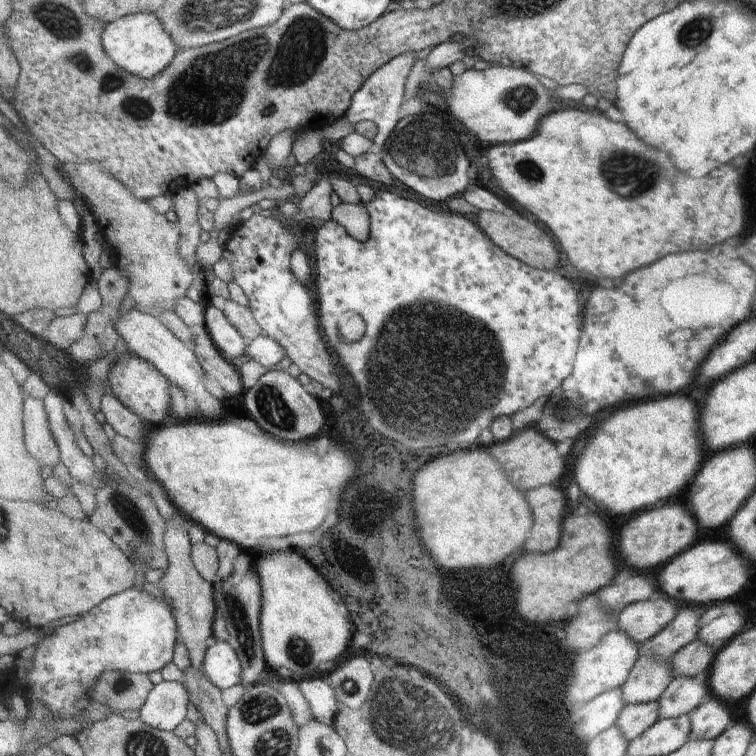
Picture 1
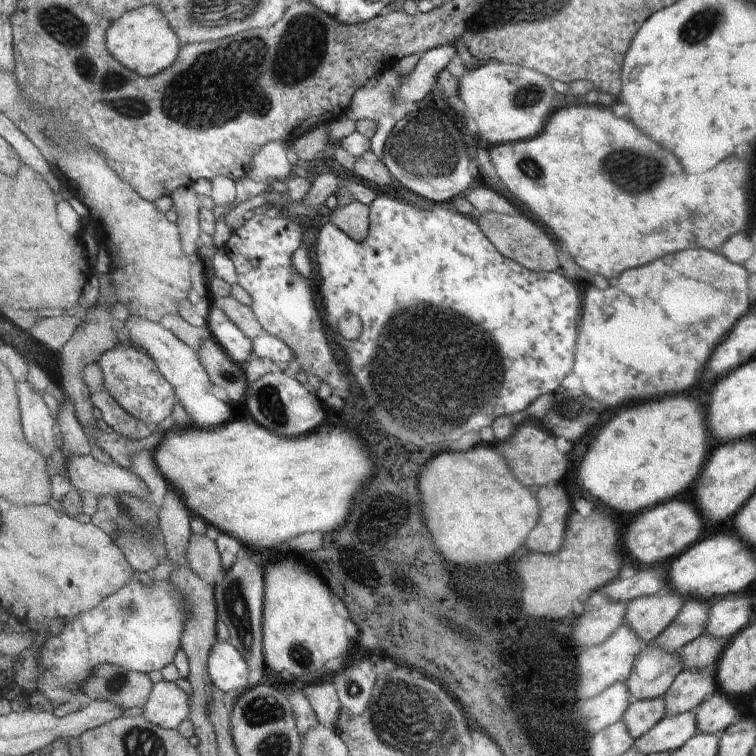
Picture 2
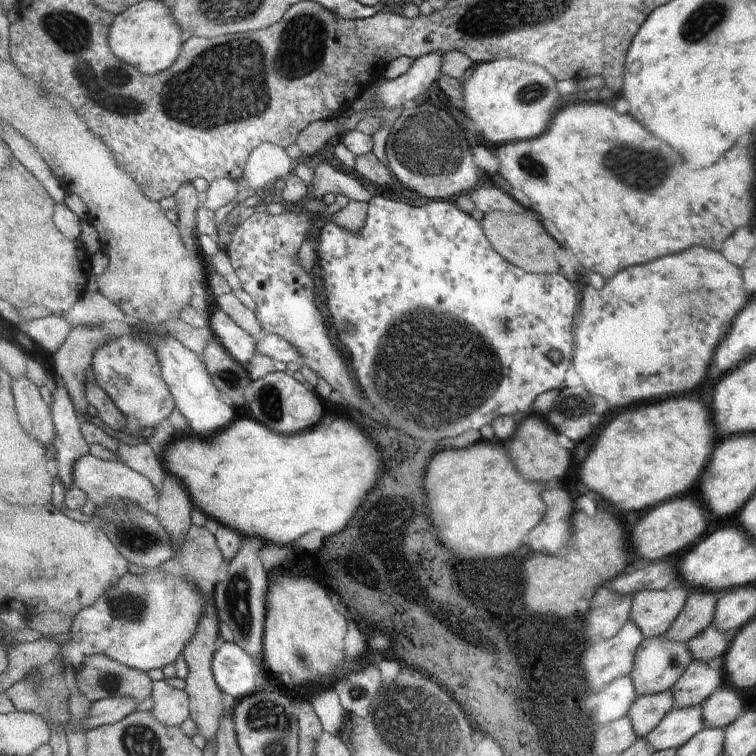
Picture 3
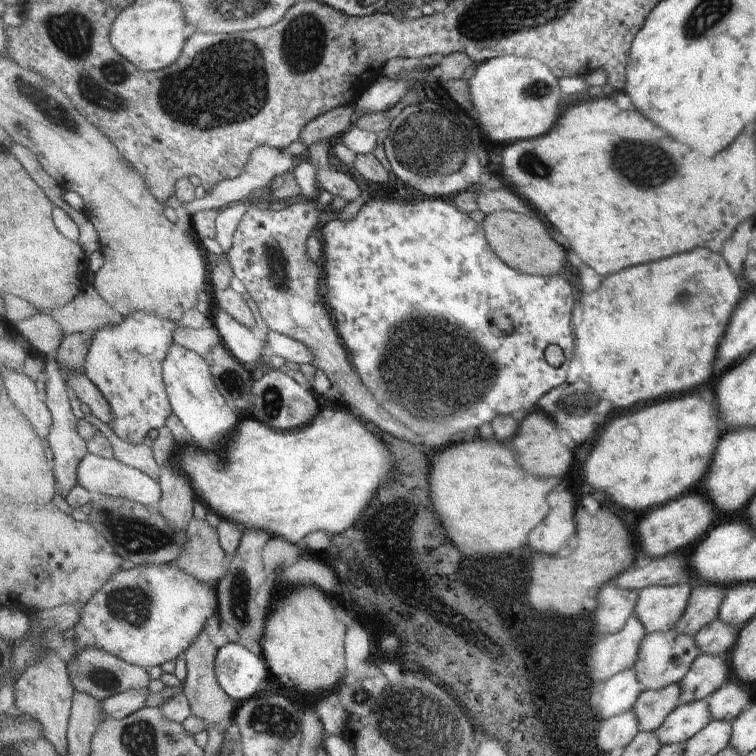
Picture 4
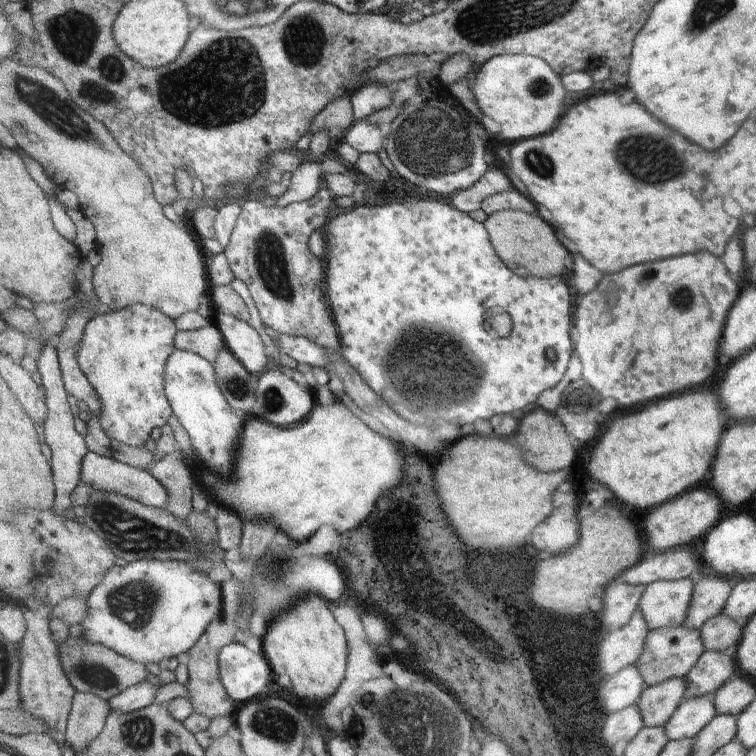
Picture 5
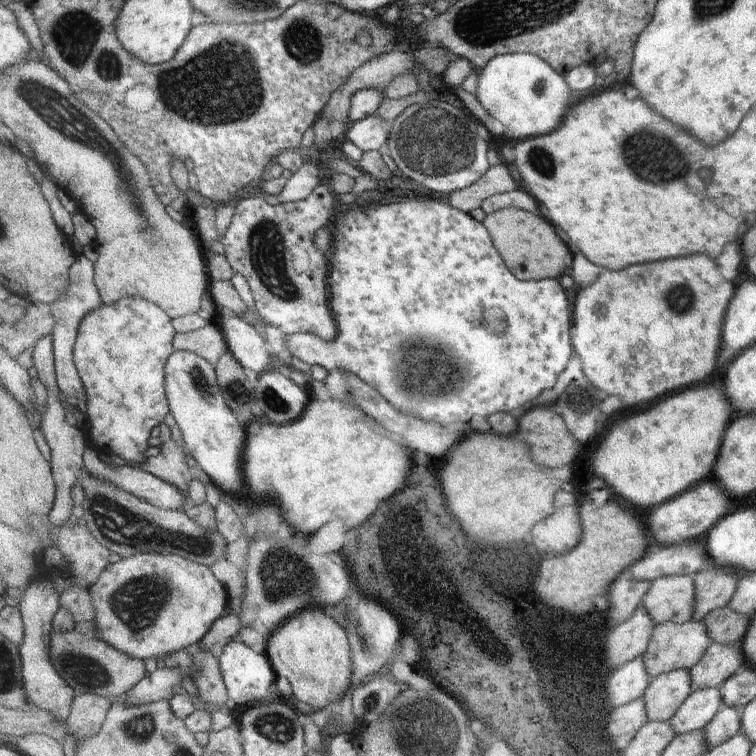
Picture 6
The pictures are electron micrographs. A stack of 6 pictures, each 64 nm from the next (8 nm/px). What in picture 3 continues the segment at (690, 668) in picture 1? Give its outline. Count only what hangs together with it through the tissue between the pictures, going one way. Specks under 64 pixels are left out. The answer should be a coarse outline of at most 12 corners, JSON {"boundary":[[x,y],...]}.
{"boundary":[[709,626],[687,646],[694,662],[723,656],[730,635]]}

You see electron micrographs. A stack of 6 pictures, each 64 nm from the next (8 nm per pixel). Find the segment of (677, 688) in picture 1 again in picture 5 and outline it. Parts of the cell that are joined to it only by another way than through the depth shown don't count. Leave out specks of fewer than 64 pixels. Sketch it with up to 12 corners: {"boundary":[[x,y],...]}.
{"boundary":[[737,645],[706,650],[683,702],[713,694],[740,670]]}

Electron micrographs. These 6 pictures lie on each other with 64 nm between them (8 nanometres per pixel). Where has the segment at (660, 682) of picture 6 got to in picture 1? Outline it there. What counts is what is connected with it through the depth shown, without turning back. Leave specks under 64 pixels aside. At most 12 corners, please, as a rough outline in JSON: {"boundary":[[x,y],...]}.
{"boundary":[[659,702],[627,705],[616,726],[631,742],[659,720]]}

